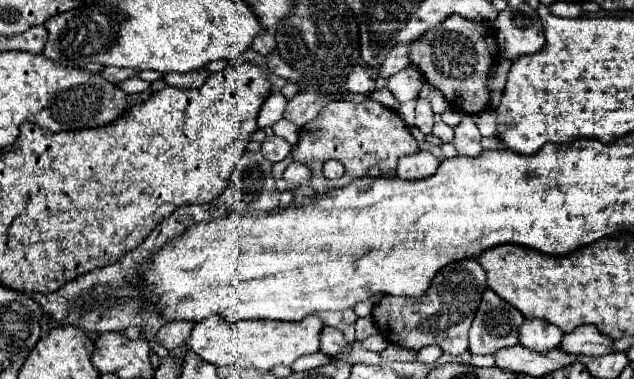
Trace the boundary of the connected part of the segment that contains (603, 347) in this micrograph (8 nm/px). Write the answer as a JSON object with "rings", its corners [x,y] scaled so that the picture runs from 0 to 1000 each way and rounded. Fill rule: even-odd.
{"rings":[[[913,860],[904,876],[891,881],[885,918],[897,934],[935,934],[954,939],[967,929],[967,892],[945,881],[942,860]]]}

